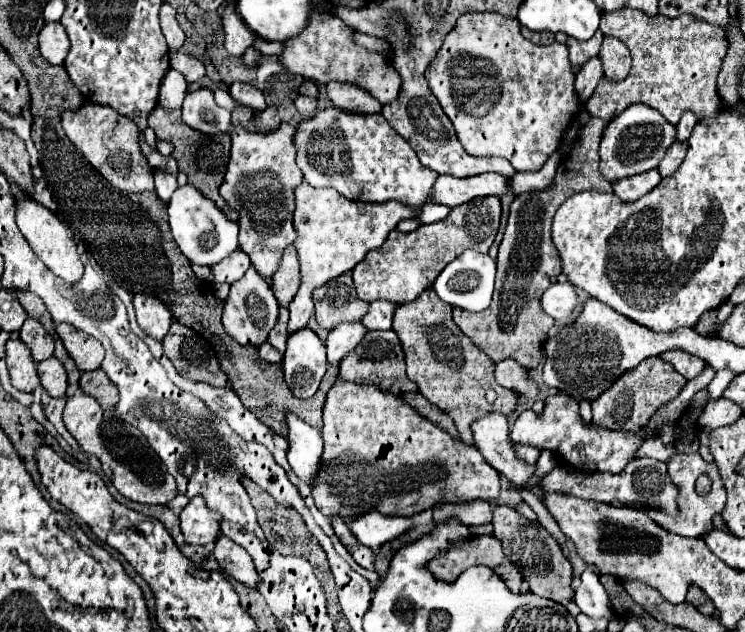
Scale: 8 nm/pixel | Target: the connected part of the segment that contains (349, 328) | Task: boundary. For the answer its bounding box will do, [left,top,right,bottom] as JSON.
[326,323,368,365]

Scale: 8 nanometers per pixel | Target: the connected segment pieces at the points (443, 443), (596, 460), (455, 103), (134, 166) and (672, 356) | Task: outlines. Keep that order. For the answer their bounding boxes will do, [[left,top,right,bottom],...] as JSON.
[[312,377,500,519],[510,395,642,473],[426,13,580,171],[62,101,154,193],[660,349,706,379]]

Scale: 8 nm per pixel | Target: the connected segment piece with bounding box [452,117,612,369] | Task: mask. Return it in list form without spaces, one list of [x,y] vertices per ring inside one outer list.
[[[590,117],[588,123],[578,133],[572,153],[564,155],[556,177],[550,187],[542,191],[528,191],[516,195],[510,205],[510,217],[504,231],[504,239],[498,249],[498,273],[496,289],[488,309],[480,313],[464,311],[460,307],[452,309],[452,321],[468,335],[478,349],[482,349],[494,363],[504,359],[516,359],[526,369],[536,369],[542,361],[542,341],[552,327],[554,319],[540,311],[540,295],[556,281],[560,271],[560,259],[556,257],[556,247],[552,247],[550,227],[552,215],[558,207],[574,193],[598,189],[604,193],[612,191],[612,185],[598,171],[598,143],[608,121]]]

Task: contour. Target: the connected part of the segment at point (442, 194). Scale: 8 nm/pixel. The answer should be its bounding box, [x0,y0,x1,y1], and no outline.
[432,173,508,207]

